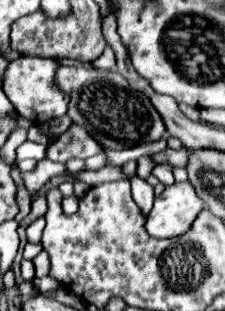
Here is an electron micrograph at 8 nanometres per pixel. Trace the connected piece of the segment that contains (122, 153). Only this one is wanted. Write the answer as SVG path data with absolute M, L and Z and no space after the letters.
M160 138L156 142L148 142L142 146L134 146L134 148L125 148L119 151L107 150L107 162L108 165L119 167L130 160L138 160L140 156L148 156L148 154L162 152L162 150L166 150L166 138Z

